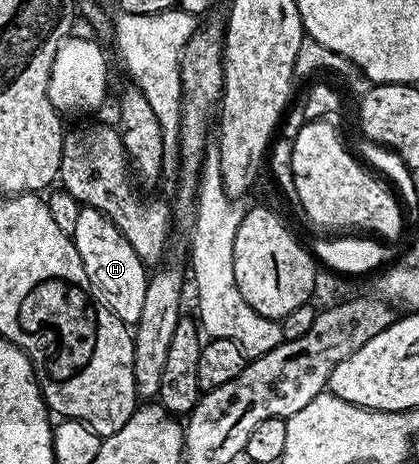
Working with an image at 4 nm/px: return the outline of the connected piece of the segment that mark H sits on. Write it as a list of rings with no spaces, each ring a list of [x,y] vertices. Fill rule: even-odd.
[[[85,205],[81,206],[76,227],[70,236],[84,264],[91,290],[98,296],[98,300],[116,313],[122,323],[127,325],[138,323],[141,310],[144,309],[149,274],[146,264],[131,243],[123,237],[111,219],[99,210]]]

